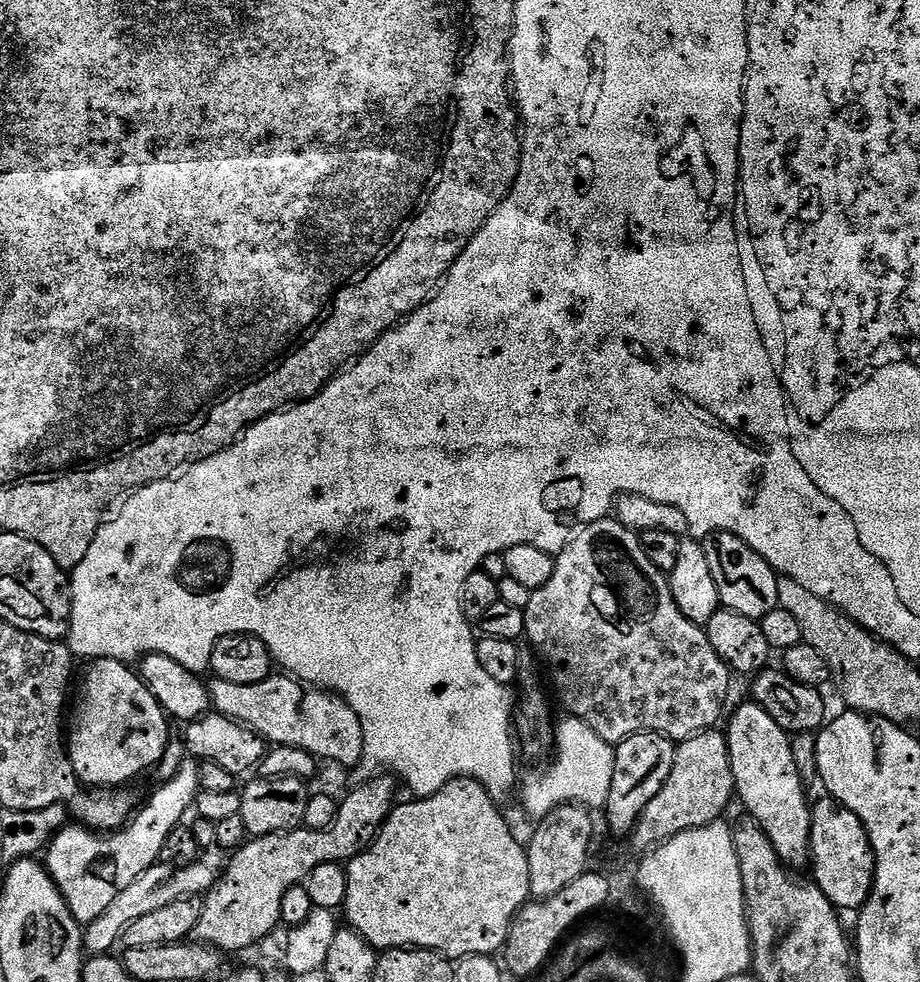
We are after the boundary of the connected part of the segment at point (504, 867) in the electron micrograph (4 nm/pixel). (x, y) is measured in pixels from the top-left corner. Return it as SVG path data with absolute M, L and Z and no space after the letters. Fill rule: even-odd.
M455 780L450 782L434 796L425 796L411 801L413 804L397 803L389 814L384 827L380 829L375 844L367 852L347 861L348 897L344 903L343 915L348 915L347 927L353 928L366 942L377 950L389 948L428 948L432 952L442 952L449 958L463 958L465 956L495 957L507 945L508 930L512 926L521 908L529 903L530 890L530 862L525 845L516 841L512 828L506 817L500 813L501 805L493 800L492 795L478 783L477 780Z

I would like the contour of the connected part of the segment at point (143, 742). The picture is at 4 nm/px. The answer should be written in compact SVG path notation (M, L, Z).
M94 660L87 668L84 693L66 736L68 757L81 785L101 784L101 789L112 790L163 761L170 747L169 721L164 707L125 661Z

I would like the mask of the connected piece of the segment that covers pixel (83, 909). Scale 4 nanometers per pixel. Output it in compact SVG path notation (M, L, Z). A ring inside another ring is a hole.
M181 767L175 776L167 781L165 788L160 788L148 800L148 805L141 807L133 815L130 823L121 828L120 831L111 834L93 832L92 829L83 826L65 826L53 837L46 849L46 866L53 880L60 887L68 908L74 914L74 918L82 926L94 922L100 915L109 910L110 906L122 894L131 883L133 883L143 872L150 870L152 865L163 857L164 847L175 828L181 827L183 818L196 803L196 797L202 791L201 773L195 768Z

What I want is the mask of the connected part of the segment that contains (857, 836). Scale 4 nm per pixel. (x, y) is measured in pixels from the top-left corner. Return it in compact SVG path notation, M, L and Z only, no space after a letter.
M823 799L811 805L811 879L837 910L844 911L845 908L846 911L855 913L868 901L876 877L876 859L872 853L872 843L866 834L866 826L862 826L858 814L854 814L836 800Z

